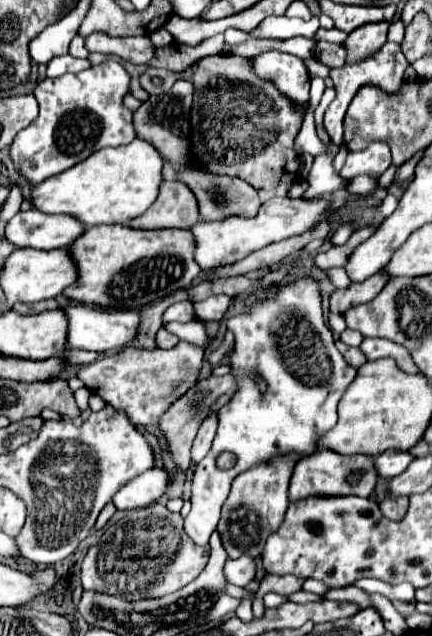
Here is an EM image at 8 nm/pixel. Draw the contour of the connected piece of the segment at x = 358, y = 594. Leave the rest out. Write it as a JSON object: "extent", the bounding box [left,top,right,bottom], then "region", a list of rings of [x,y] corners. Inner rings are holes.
{"extent":[326,587,368,607],"region":[[[342,587],[342,589],[332,589],[328,595],[326,595],[326,599],[330,599],[330,601],[346,601],[346,603],[356,603],[358,607],[360,607],[360,603],[358,601],[362,601],[362,599],[368,599],[368,593],[366,591],[362,591],[362,589],[358,589],[358,587]]]}

